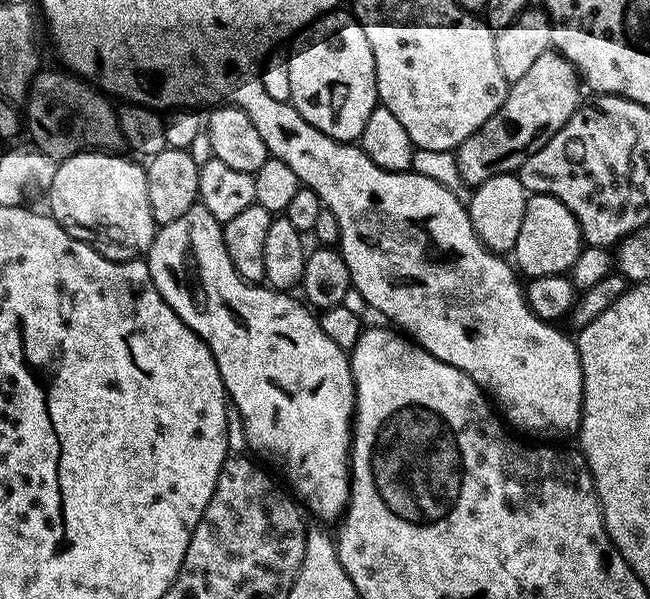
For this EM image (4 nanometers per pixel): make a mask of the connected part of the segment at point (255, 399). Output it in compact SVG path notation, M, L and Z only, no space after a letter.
M199 202L190 210L186 210L186 214L182 214L182 218L174 218L174 222L159 225L154 242L148 253L146 253L146 263L152 275L154 286L158 286L158 294L162 294L162 298L172 307L174 314L178 314L178 318L182 318L182 322L186 322L186 326L190 326L190 330L194 330L194 334L198 334L198 338L202 338L202 342L210 350L210 354L218 366L218 374L224 383L224 391L229 401L236 404L242 414L248 448L251 451L256 451L257 454L255 453L255 455L257 457L265 456L266 459L273 460L280 467L281 474L288 479L289 485L287 484L287 487L295 493L299 503L309 513L312 511L320 520L339 521L344 515L345 508L348 507L352 417L356 410L356 391L354 390L354 380L350 377L349 357L342 354L341 349L333 348L330 341L324 338L321 333L322 326L317 317L315 315L308 316L310 308L307 303L301 302L299 299L296 301L295 295L278 292L275 288L261 286L260 284L249 284L237 274L234 270L234 262L230 262L230 254L224 245L223 227L214 218L214 214L210 214L210 210L206 210L204 205Z

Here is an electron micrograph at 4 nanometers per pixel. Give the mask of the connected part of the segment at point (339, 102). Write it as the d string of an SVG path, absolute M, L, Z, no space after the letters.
M337 10L319 16L314 23L303 28L291 41L292 52L287 53L290 70L290 103L296 107L298 114L310 122L324 137L345 142L359 141L366 126L366 118L378 106L376 95L376 71L374 54L370 50L370 41L366 39L366 30L362 30L356 17L348 10Z

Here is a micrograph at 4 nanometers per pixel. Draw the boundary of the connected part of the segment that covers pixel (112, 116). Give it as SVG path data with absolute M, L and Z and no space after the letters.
M40 70L31 77L26 89L28 95L28 112L26 108L26 132L29 132L31 143L57 162L70 158L79 152L103 150L113 154L125 147L124 135L120 133L117 109L107 95L99 87L93 86L75 74L67 76L64 72L44 72Z

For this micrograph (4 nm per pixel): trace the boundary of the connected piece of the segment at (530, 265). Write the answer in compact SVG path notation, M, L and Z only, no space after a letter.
M546 194L529 195L526 214L522 214L522 230L518 230L518 242L514 249L515 267L525 277L567 273L574 262L578 262L584 247L584 235L580 232L574 214L570 214L570 210L566 210L558 198Z

